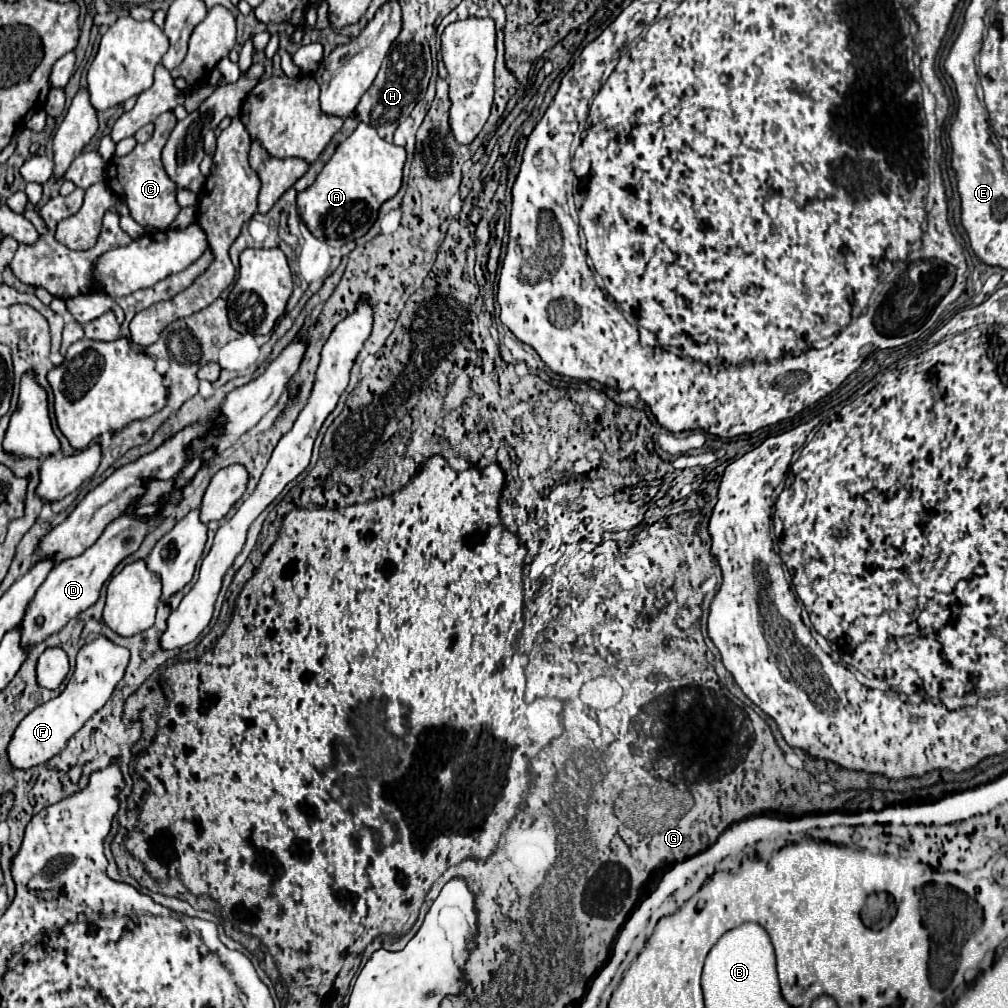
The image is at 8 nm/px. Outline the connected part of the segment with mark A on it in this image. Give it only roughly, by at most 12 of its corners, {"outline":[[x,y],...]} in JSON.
{"outline":[[360,124],[298,194],[334,248],[400,190],[406,152]]}

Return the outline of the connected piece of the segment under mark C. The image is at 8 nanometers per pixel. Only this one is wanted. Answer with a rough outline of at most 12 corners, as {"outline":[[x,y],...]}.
{"outline":[[172,110],[146,144],[108,162],[106,182],[142,226],[164,230],[178,216],[178,184],[160,152]]}

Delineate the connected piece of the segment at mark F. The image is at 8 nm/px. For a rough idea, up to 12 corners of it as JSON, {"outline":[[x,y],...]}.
{"outline":[[82,646],[66,690],[18,724],[14,768],[46,764],[108,702],[130,652]]}

